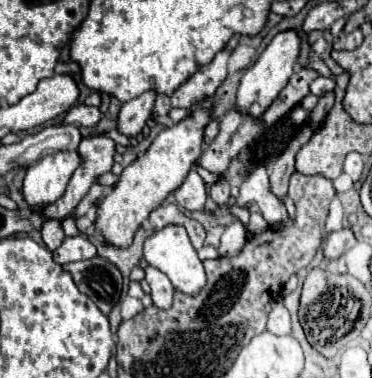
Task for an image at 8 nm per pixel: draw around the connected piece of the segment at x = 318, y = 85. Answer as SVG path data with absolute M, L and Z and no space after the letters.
M319 76L319 78L315 78L315 80L311 82L309 88L311 88L311 94L315 94L315 96L323 96L325 92L329 92L329 90L335 88L335 82L333 82L333 78Z

